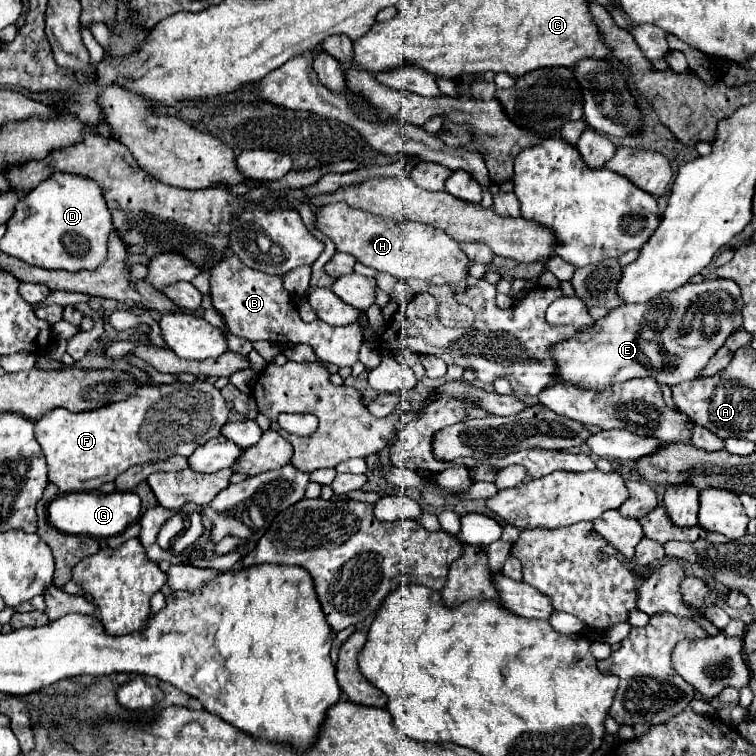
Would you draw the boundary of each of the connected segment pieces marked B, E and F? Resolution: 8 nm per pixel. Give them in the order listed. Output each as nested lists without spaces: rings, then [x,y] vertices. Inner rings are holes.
[[[227,254],[209,272],[211,300],[213,308],[221,314],[227,332],[247,338],[251,342],[267,340],[277,346],[287,344],[309,344],[317,358],[333,362],[337,366],[353,366],[357,362],[359,348],[363,344],[363,328],[359,324],[351,326],[331,326],[323,320],[307,324],[299,318],[291,294],[283,288],[281,276],[271,276],[253,268],[247,268],[235,254]]]
[[[731,280],[683,284],[673,292],[661,292],[645,304],[623,304],[597,320],[595,326],[579,330],[571,340],[551,350],[559,368],[557,380],[585,388],[601,388],[645,376],[653,376],[661,386],[695,380],[725,340],[743,328],[741,310],[741,290]],[[721,300],[725,300],[725,312],[719,310]],[[655,352],[663,358],[661,370],[657,372],[651,368],[651,356]]]
[[[197,380],[193,384],[175,382],[175,384],[163,384],[163,386],[143,384],[129,398],[115,404],[107,404],[105,408],[77,412],[77,414],[67,412],[63,408],[55,408],[47,412],[47,416],[35,422],[35,438],[49,466],[49,482],[59,486],[63,494],[93,492],[101,484],[113,482],[119,474],[123,474],[131,466],[155,462],[155,460],[167,460],[169,456],[175,456],[175,454],[191,456],[199,446],[203,446],[211,438],[217,438],[221,434],[221,428],[227,422],[229,410],[231,406],[221,396],[219,388],[209,382]]]

